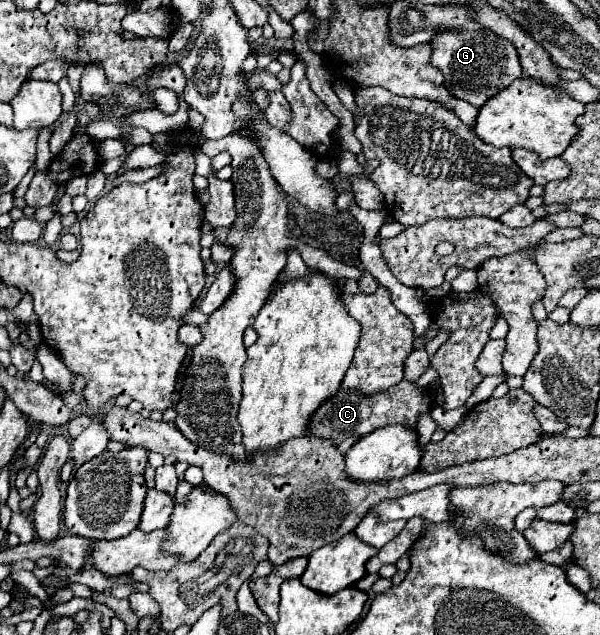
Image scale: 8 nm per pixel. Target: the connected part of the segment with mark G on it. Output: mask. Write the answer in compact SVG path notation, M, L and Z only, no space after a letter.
M443 31L431 41L431 65L441 69L445 87L459 99L481 107L489 97L497 95L503 87L509 87L523 75L519 55L515 47L495 33L471 33L471 31Z

